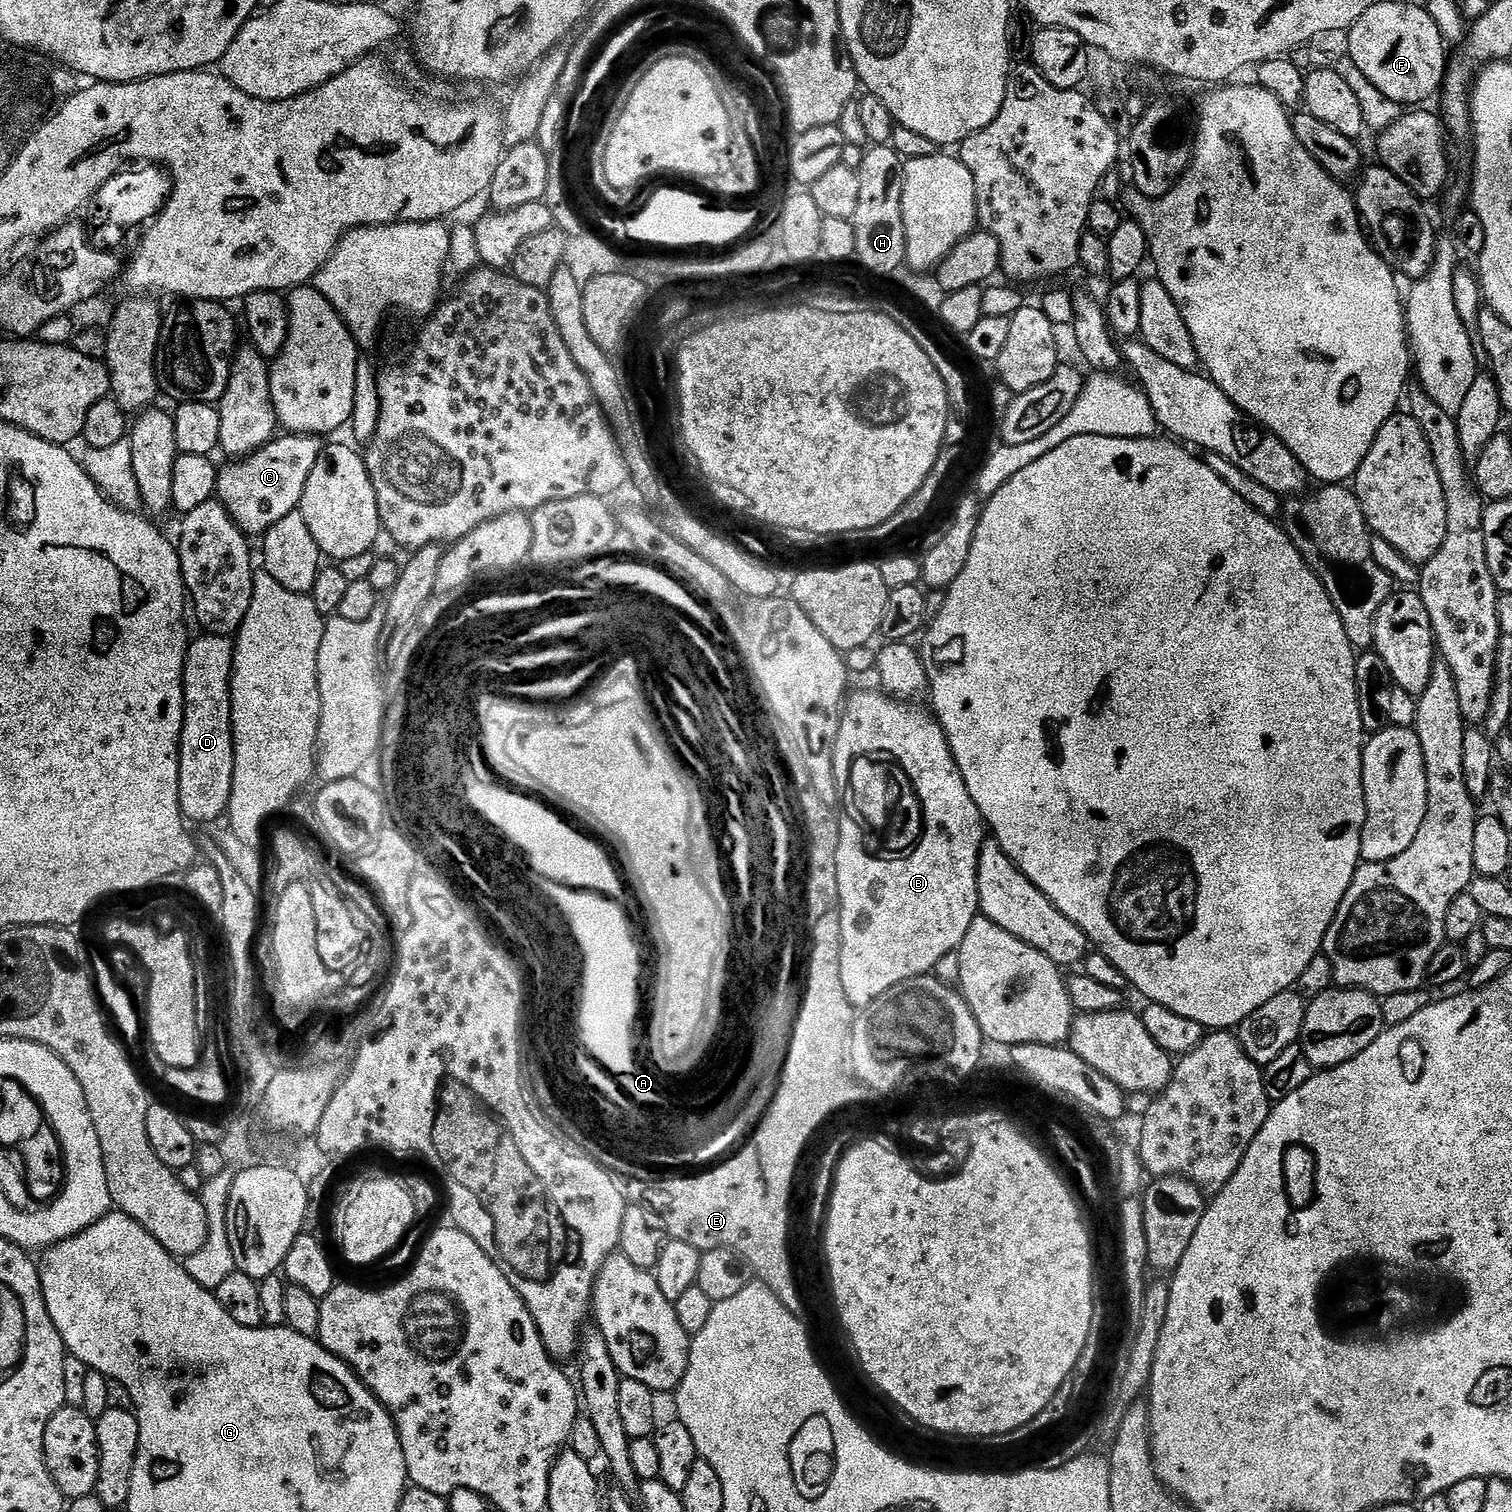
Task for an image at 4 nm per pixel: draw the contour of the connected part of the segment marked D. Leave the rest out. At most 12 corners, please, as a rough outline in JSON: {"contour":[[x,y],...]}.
{"contour":[[200,634],[184,663],[180,809],[193,825],[234,786],[229,637]]}

